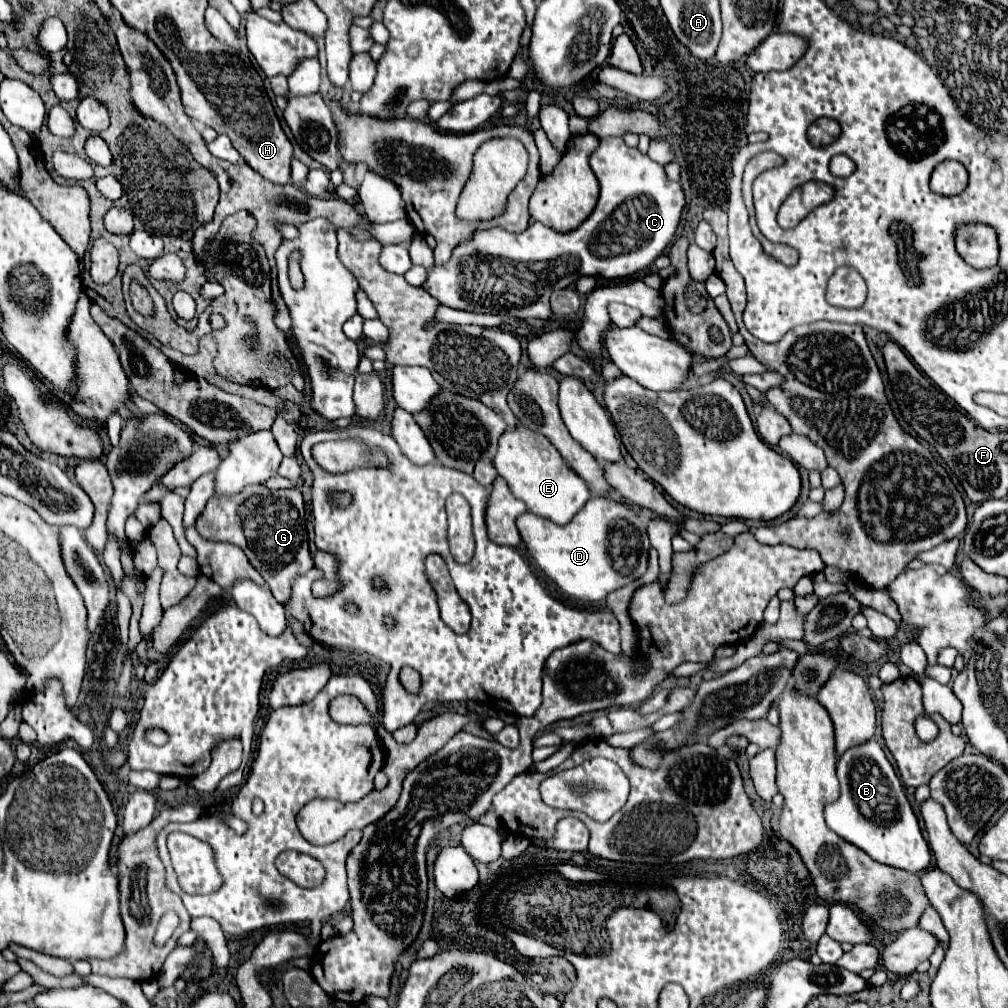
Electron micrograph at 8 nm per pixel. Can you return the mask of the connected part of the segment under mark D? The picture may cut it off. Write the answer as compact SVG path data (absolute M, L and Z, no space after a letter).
M592 497L588 503L576 513L576 517L568 525L556 525L548 519L542 519L534 513L524 513L516 519L518 531L522 535L522 541L526 543L530 555L536 559L540 569L570 597L598 603L604 601L608 593L636 581L646 573L648 567L648 535L646 535L646 523L638 517L638 513L618 501L610 501L604 497Z

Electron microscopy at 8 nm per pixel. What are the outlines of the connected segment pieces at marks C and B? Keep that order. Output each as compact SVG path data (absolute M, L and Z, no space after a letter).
M622 137L600 139L598 149L590 155L590 167L600 183L600 197L592 215L584 219L580 227L568 233L558 233L536 221L524 233L508 233L500 227L478 231L472 241L462 243L454 249L454 255L446 265L432 269L428 281L424 283L424 289L442 305L462 311L494 313L514 319L548 319L552 317L550 295L554 289L566 289L574 285L574 281L582 275L620 279L644 271L658 255L662 255L676 233L680 213L684 209L684 193L680 183L670 181L664 173L664 167L652 161L648 155L640 153L636 147L624 145Z
M870 739L848 749L838 757L838 779L842 795L836 803L826 805L828 827L848 843L866 851L874 861L898 867L912 873L922 873L930 867L932 853L922 837L918 819L906 799L900 779L896 777L882 747Z

